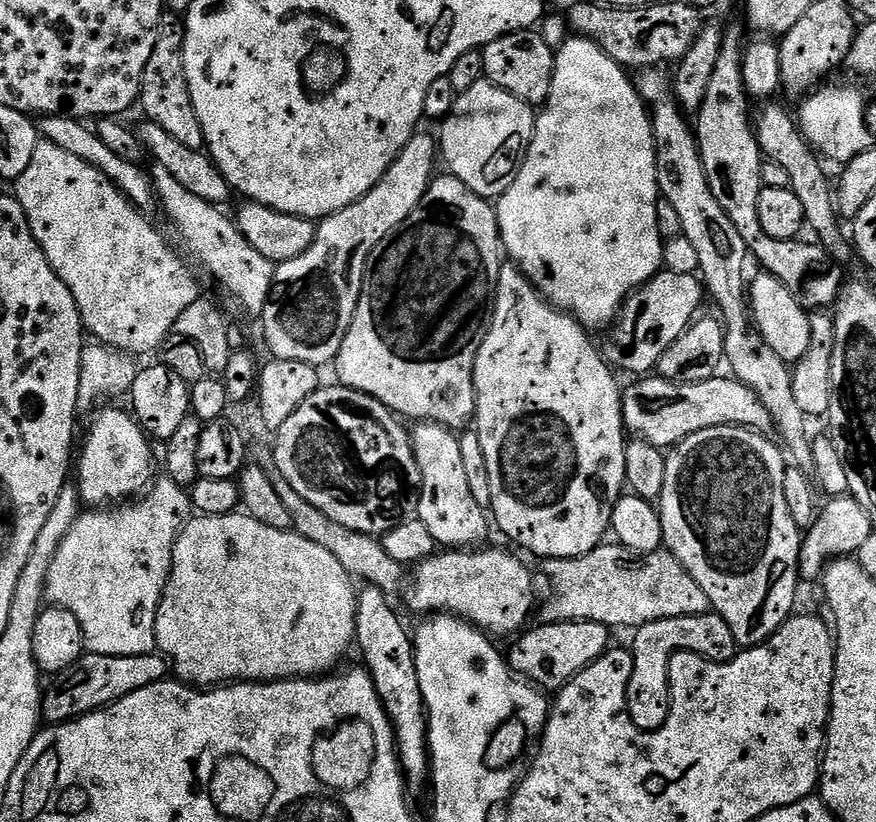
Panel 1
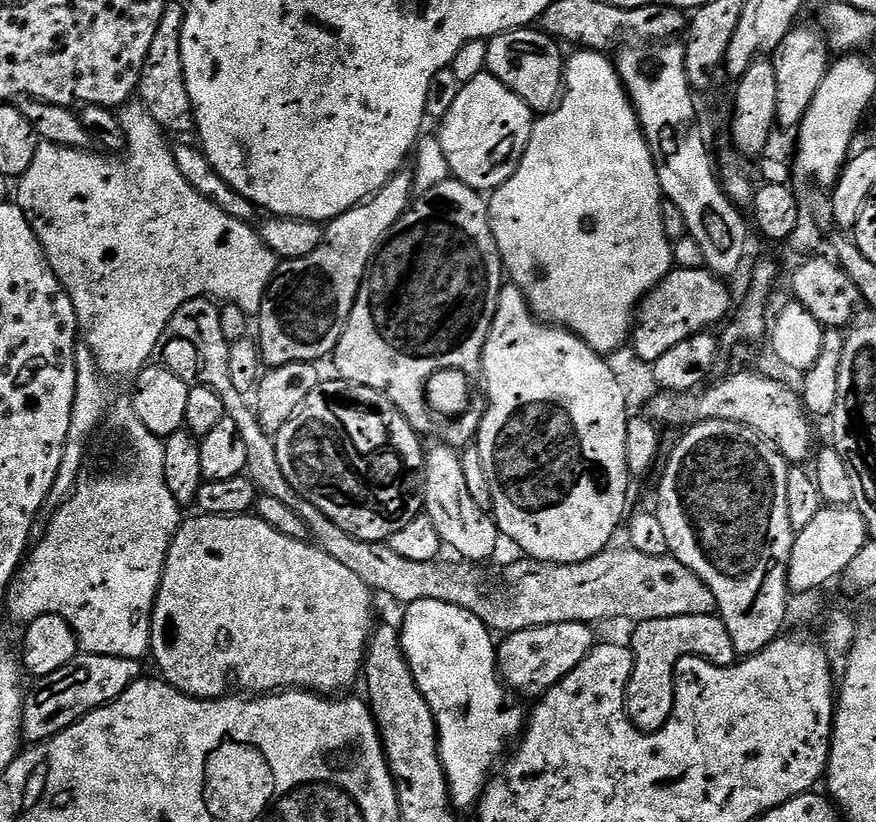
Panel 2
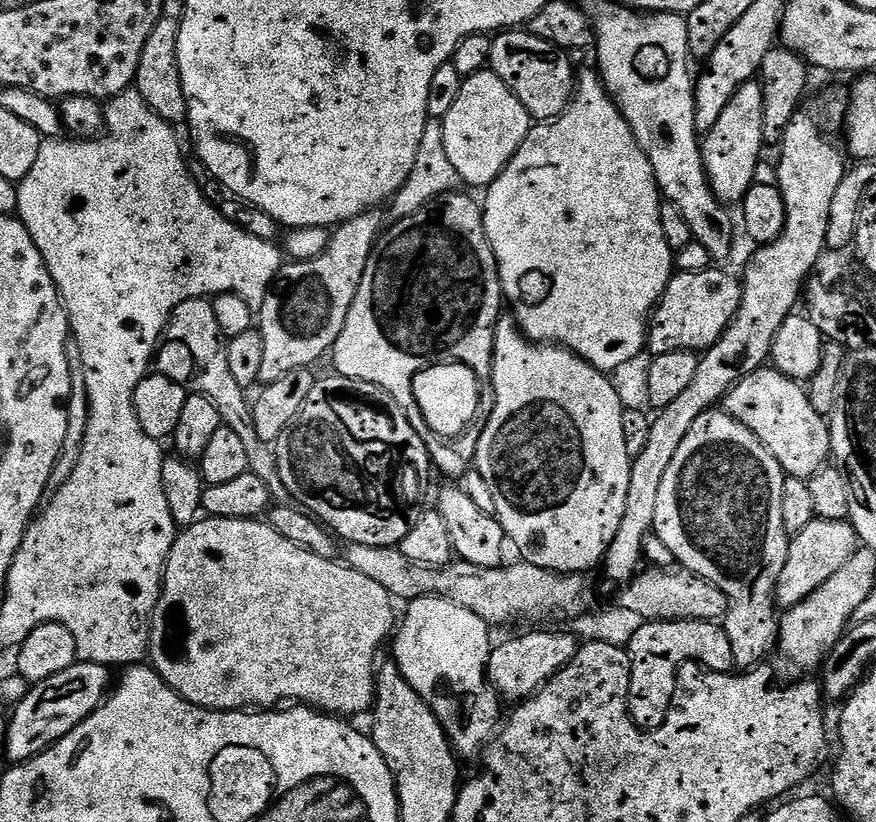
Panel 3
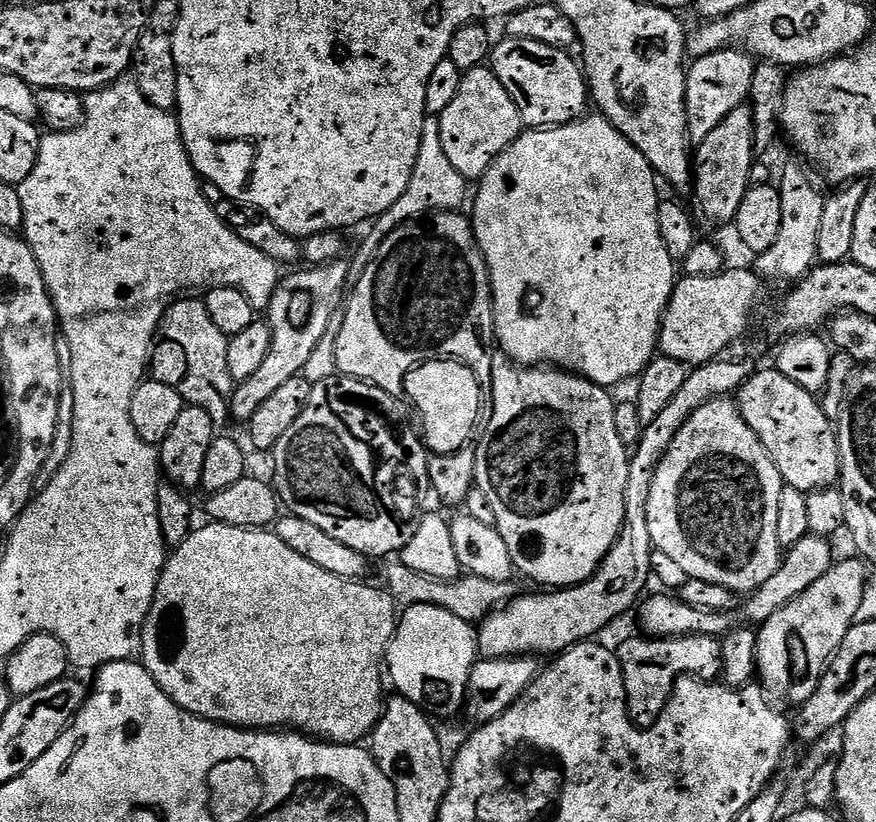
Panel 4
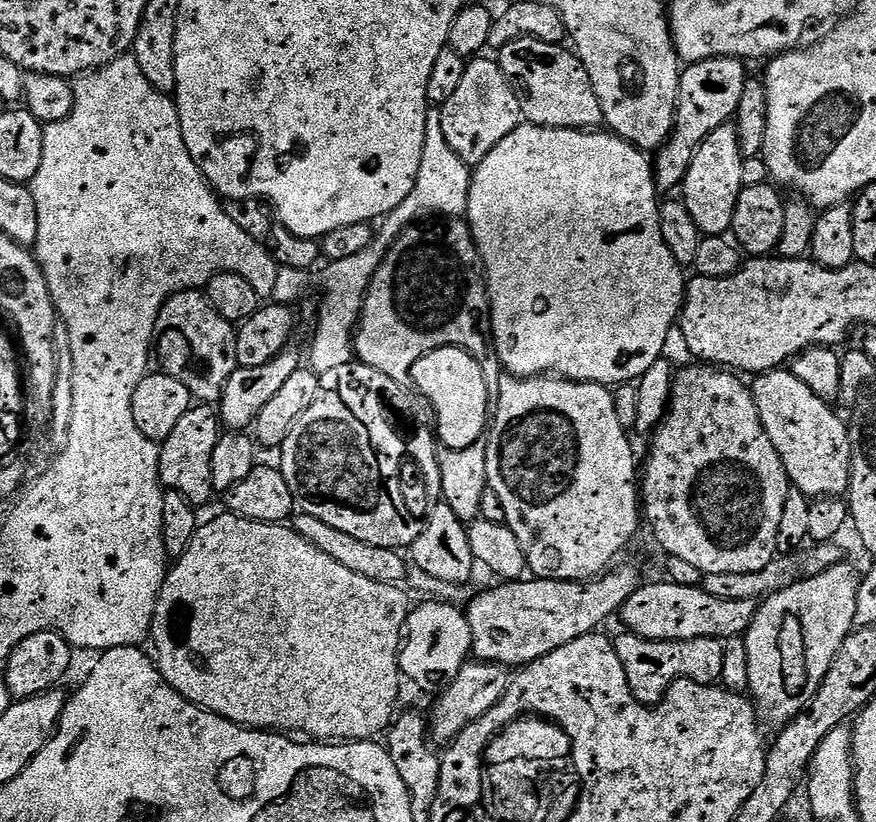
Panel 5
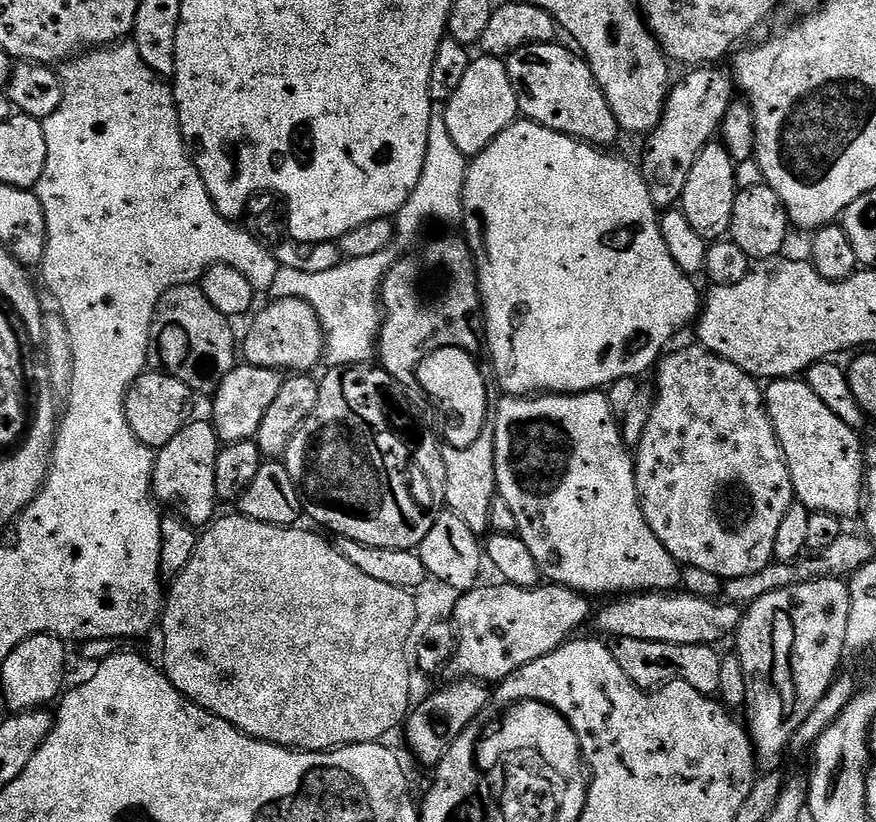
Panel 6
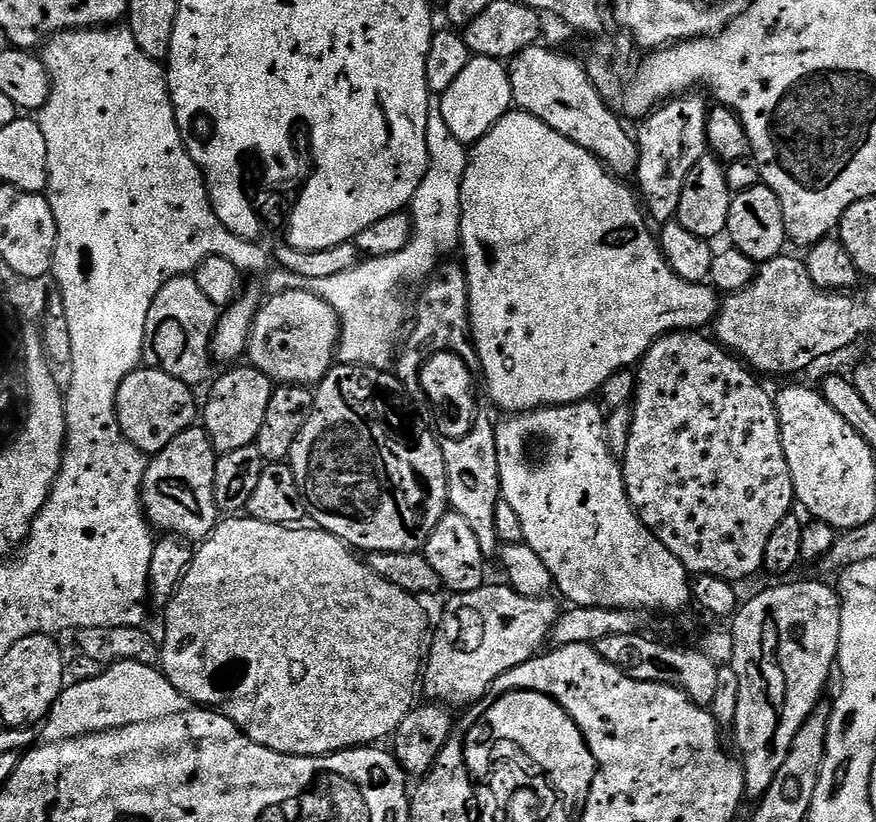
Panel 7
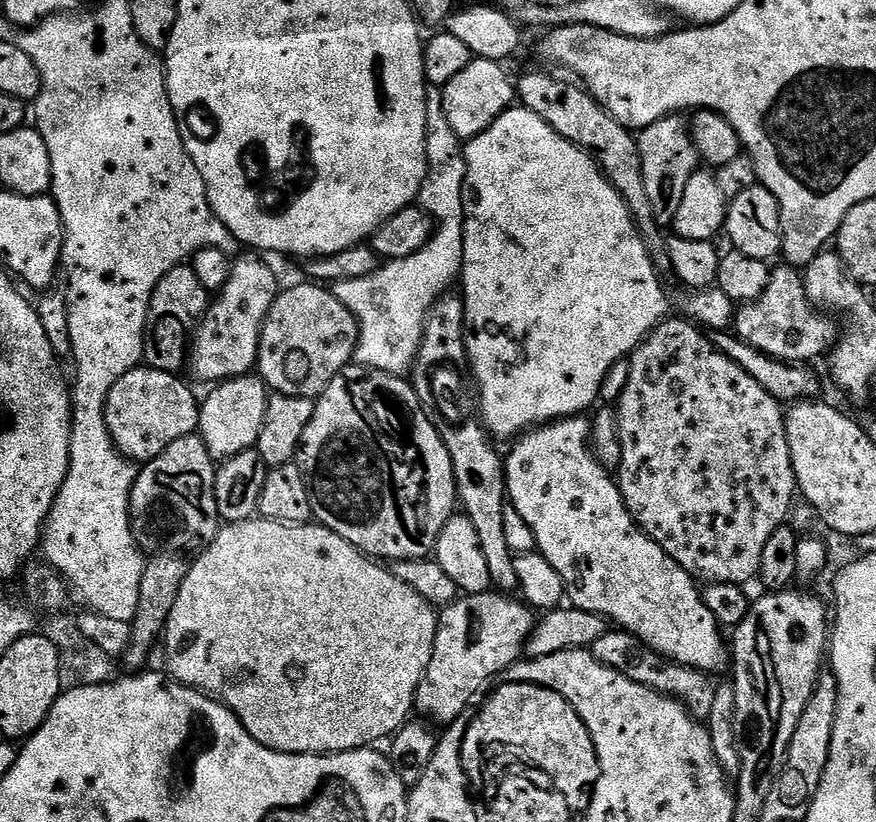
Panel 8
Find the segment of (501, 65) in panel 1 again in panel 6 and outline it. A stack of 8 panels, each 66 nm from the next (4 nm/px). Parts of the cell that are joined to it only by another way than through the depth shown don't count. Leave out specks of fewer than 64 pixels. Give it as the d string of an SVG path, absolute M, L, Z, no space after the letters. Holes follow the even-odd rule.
M560 42L527 44L507 56L510 82L514 86L514 94L520 107L519 115L523 119L533 120L535 124L541 124L544 128L561 132L564 136L573 136L575 140L582 140L605 150L611 149L611 144L622 136L620 123L614 118L614 110L610 110L610 102L606 102L606 94L598 86L587 60L569 48L563 48Z

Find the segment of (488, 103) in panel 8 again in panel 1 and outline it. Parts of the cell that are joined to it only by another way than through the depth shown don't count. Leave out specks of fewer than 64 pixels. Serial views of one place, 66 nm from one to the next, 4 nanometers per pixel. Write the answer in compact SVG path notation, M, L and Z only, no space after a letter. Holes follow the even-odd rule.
M487 78L479 80L470 90L457 95L450 114L439 125L439 155L443 163L448 163L447 171L470 186L474 194L498 198L520 173L520 164L536 129L536 117L533 105L491 84Z

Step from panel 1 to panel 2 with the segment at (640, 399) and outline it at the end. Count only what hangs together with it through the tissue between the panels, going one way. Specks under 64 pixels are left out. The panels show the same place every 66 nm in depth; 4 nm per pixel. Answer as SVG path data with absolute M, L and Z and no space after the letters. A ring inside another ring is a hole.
M736 372L733 376L706 387L683 394L677 394L675 391L657 391L656 396L647 404L647 415L660 426L691 426L704 420L725 420L741 424L744 428L757 432L763 440L767 440L792 466L799 465L808 455L808 459L813 455L813 421L806 415L801 397L797 393L795 396L786 385L758 372Z

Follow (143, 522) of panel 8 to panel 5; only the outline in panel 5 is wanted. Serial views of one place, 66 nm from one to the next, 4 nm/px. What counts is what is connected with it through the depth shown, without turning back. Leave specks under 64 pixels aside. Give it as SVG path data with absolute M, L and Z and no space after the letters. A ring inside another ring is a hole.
M193 406L182 419L170 438L160 444L160 483L165 489L181 492L193 506L201 506L214 496L210 478L210 458L214 458L214 446L218 446L222 425L217 409L212 406Z

